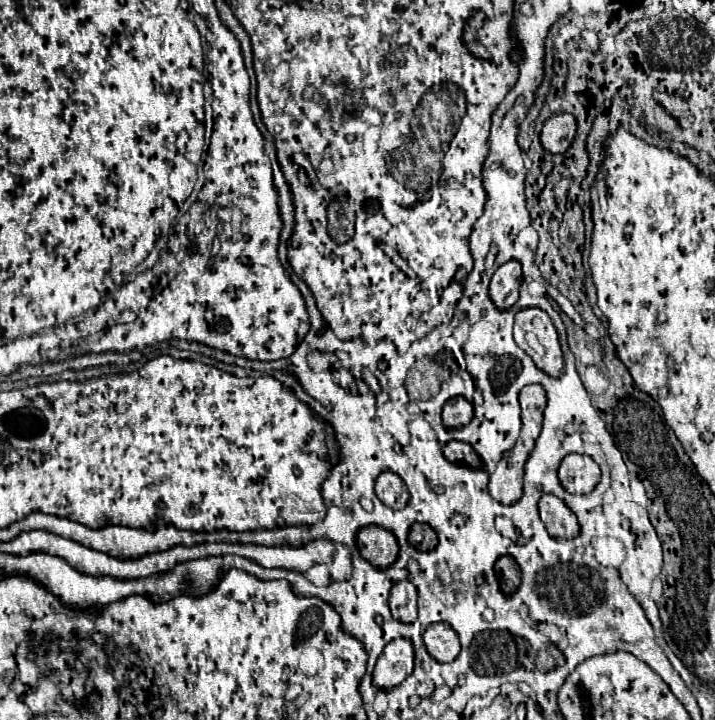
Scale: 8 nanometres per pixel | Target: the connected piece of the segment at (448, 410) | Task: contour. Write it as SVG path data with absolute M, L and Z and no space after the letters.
M457 397L445 403L443 407L443 425L449 429L457 429L467 425L473 419L473 403L465 397Z

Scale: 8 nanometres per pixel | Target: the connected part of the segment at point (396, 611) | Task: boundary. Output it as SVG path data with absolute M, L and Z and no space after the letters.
M399 581L391 587L389 609L401 623L411 623L417 619L417 589L411 581Z

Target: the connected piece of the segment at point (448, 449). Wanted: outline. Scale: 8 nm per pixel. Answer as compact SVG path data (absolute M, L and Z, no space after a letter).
M449 441L443 449L443 455L447 461L457 463L457 465L465 465L465 467L481 467L479 457L475 455L473 447L469 443L463 441Z

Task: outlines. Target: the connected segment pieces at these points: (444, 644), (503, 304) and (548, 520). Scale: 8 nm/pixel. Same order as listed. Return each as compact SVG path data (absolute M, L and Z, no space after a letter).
M447 623L427 625L423 633L423 643L427 653L439 663L451 663L459 655L459 639Z
M507 261L495 269L489 283L489 297L499 309L509 309L515 305L521 275L523 271L517 261Z
M543 495L539 499L539 515L551 537L573 539L579 533L579 523L573 511L555 495Z

